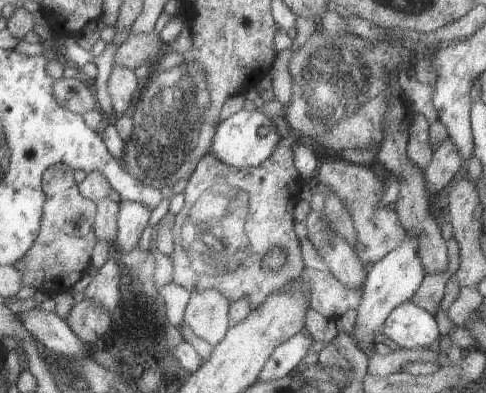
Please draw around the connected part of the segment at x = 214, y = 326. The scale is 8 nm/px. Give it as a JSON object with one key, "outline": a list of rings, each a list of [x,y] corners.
{"outline":[[[204,289],[203,292],[193,290],[189,304],[185,308],[184,325],[190,328],[195,336],[208,342],[212,347],[217,346],[232,325],[228,316],[230,301],[215,289]]]}

